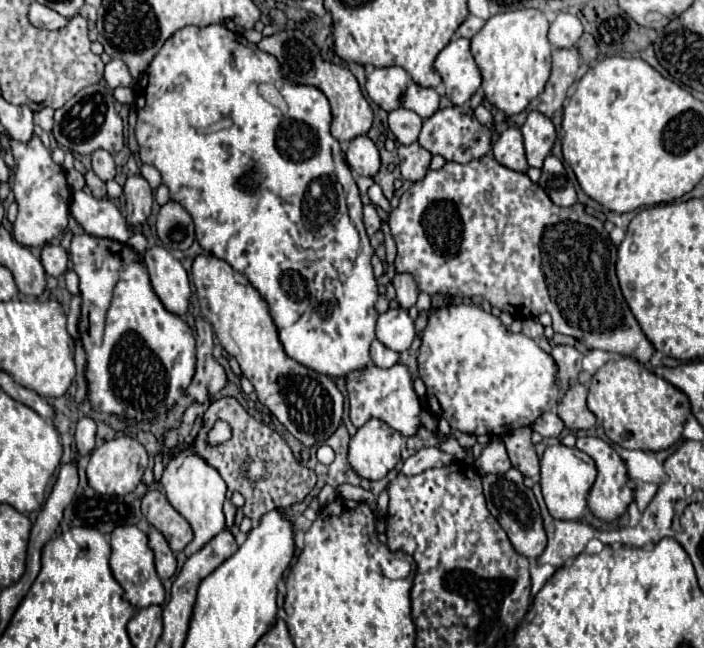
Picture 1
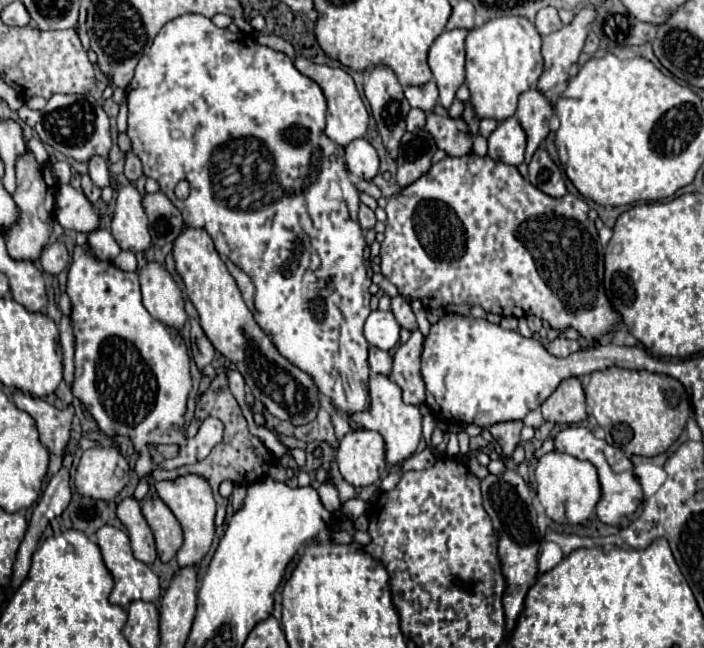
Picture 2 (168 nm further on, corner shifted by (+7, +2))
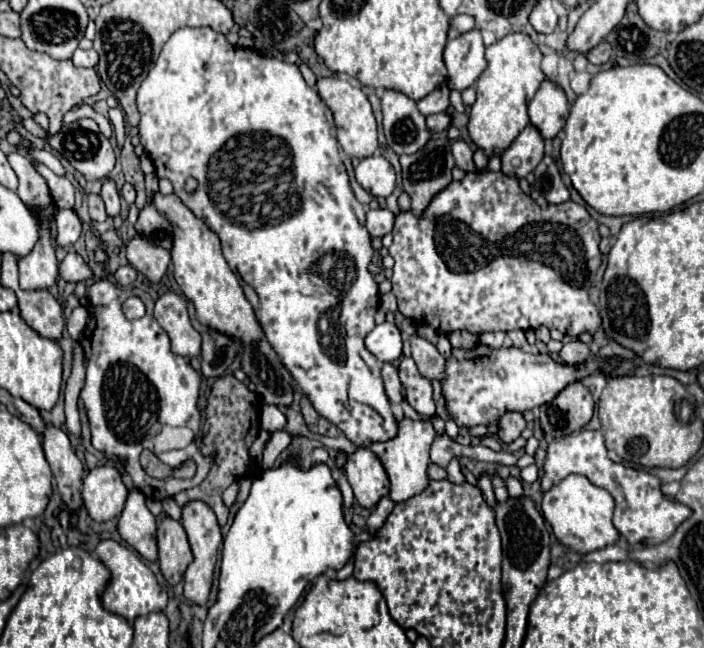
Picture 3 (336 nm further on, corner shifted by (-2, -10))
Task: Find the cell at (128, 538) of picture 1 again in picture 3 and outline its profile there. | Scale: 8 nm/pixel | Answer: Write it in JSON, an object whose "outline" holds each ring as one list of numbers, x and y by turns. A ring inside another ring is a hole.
{"outline":[[102,540,96,546,96,552,112,574,110,584,102,594,102,604,108,612,124,616,128,622,132,622,138,616,146,616,150,612,162,612,166,608,166,604,168,604,166,590,158,584,152,570,144,564,144,560,132,548,122,546,114,540]]}

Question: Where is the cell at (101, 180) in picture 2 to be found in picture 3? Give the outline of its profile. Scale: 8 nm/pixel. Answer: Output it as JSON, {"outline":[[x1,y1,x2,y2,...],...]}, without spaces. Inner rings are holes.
{"outline":[[106,178,104,184,102,184,102,192,100,192,104,204,106,204,106,212,108,216,116,216,120,212,120,194,116,190,116,184,114,180]]}

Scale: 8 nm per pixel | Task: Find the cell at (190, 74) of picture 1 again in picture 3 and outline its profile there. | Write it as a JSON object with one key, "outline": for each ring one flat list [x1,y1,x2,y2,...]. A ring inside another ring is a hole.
{"outline":[[180,28,176,30,170,40,164,44,160,58,156,60,154,68,148,72,146,80,142,82,136,97,137,109,140,112,140,142,146,148,150,160,154,162,156,176,168,178,174,186,174,194,198,216,206,222,206,226,218,234,222,242,224,258,236,266,240,278,250,284,256,294,260,296,260,310,256,314,268,342,276,350,276,354,282,358,284,366,292,372,292,378,298,382,298,386,306,392,310,402,314,404,316,412,324,418,328,418,332,424,336,424,350,442,356,446,368,446,376,440,390,440,396,434,396,418,390,410,388,396,384,394,384,386,380,380,380,368,382,362,376,360,374,354,368,352,364,346,364,338,368,332,372,332,374,314,378,310,378,284,368,272,368,264,375,254,370,244,370,234,365,226,366,210,355,198,350,178,346,172,346,166,342,162,342,154,336,142,336,126,334,116,330,108,324,104,324,100,318,96,316,88,308,86,302,78,302,72,296,64,288,64,278,58,268,58,262,52,254,48,242,48,232,46,224,34,214,32,212,28],[188,176,198,180,198,190,188,196,184,190,184,184],[332,332,344,332,342,334,342,348,332,348,330,334]]}

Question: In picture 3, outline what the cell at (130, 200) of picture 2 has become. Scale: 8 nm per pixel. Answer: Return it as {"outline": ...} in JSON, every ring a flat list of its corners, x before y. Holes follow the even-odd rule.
{"outline":[[136,234,126,244,126,258,150,282,158,282,170,264,170,252,160,246,152,246,146,238,142,238,142,234]]}

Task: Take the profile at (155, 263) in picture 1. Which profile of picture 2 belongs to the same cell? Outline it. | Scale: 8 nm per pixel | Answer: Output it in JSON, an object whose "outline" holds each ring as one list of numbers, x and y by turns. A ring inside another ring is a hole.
{"outline":[[149,262,139,272,139,280,143,292,143,306,147,308,147,312,155,320,175,330,181,330,187,322,187,314,183,310,181,290,173,282,171,274,161,264]]}

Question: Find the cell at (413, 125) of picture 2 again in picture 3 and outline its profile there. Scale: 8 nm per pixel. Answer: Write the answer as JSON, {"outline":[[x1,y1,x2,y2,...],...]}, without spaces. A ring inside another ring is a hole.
{"outline":[[446,112,432,114,432,116,426,118,426,124,428,124,428,130,430,132,442,132,442,130,446,130,450,126,450,118,448,118]]}

